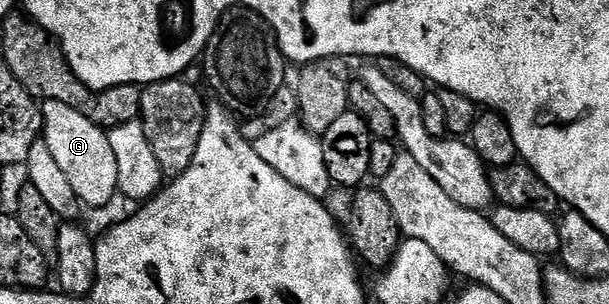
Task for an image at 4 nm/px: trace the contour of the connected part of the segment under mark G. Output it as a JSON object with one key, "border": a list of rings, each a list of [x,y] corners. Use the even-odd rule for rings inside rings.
{"border":[[[43,101],[40,109],[44,140],[56,164],[60,164],[64,176],[68,176],[75,199],[86,206],[108,205],[118,194],[116,152],[112,152],[109,133],[101,126],[92,124],[88,116],[80,116],[76,108],[68,108],[68,104]]]}

